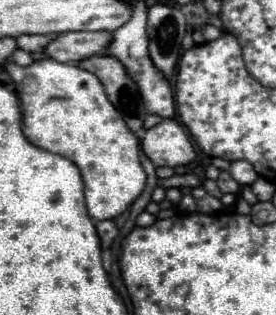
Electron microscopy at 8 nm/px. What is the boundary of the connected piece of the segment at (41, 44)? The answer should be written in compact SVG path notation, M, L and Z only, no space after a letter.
M21 35L17 37L17 47L27 53L41 53L51 39L55 39L55 35Z

